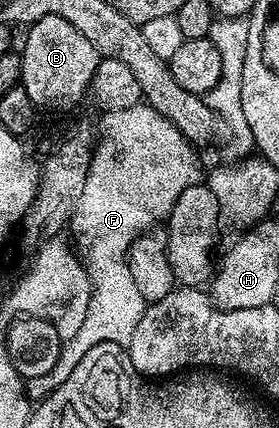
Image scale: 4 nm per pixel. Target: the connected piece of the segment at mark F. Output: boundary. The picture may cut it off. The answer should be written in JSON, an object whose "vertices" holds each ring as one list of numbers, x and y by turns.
{"vertices":[[142,103,135,107,127,107,127,111,111,111,110,113,104,114,100,119,102,120,101,129,99,125,99,132,95,137,95,148,93,158,91,159,91,167,87,171,87,183,83,183,83,195,79,195,79,203,75,203,73,217,68,223,68,228,70,230,73,229,73,237,71,236,72,244,75,246,77,256,81,258,81,266,87,271,87,279,91,287,91,295,87,303,87,319,83,319,83,327,79,327,79,331,72,333,68,340,62,344,61,354,55,363,55,367,51,367,51,371,47,371,47,375,35,375,24,382,25,396,33,403,40,403,47,400,50,393,54,393,56,389,63,387,63,383,67,383,67,375,71,375,71,371,75,371,75,367,79,367,83,355,87,355,87,351,91,351,91,347,95,347,99,343,115,343,116,345,128,346,131,335,135,335,135,327,139,327,139,319,143,319,147,304,143,299,143,295,139,295,139,290,135,288,135,283,131,276,131,267,129,266,129,248,131,247,131,243,154,223,160,222,157,221,160,217,162,220,162,218,169,214,173,209,173,205,179,199,179,195,183,195,183,191,187,191,192,185,200,185,203,181,201,161,197,158,198,150,190,144,189,140,170,121,163,119,163,115,159,115,159,111,155,111,150,105]]}

